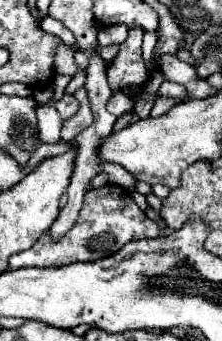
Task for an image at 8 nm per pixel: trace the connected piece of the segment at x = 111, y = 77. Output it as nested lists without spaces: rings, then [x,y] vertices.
[[[129,29],[129,37],[121,43],[117,57],[109,63],[107,81],[113,91],[119,91],[121,87],[129,85],[143,85],[149,79],[141,57],[141,41],[143,41],[143,31]]]

